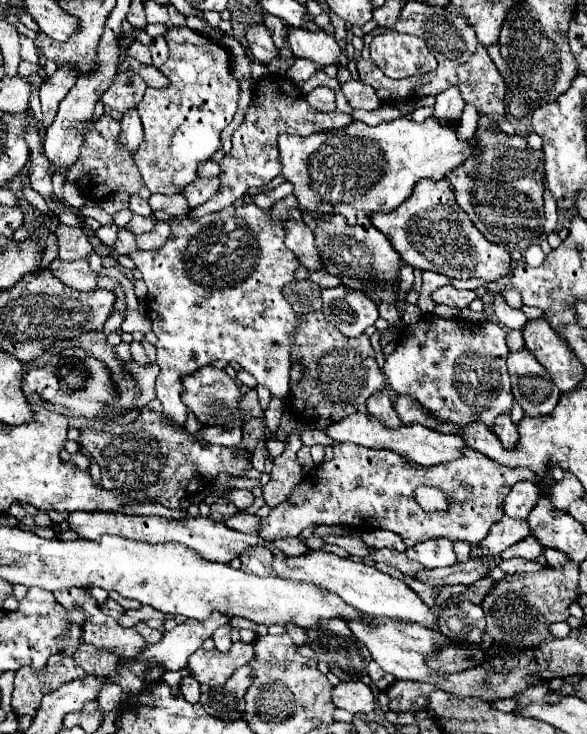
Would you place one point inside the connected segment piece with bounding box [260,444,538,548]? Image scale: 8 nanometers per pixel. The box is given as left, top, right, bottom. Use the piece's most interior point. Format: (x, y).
(367, 489)

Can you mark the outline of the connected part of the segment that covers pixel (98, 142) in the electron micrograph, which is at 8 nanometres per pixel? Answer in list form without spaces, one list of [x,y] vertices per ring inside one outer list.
[[[104,114],[96,124],[88,122],[84,124],[84,146],[80,150],[80,156],[76,164],[68,170],[68,180],[76,186],[82,186],[80,190],[84,196],[92,200],[102,200],[110,196],[112,192],[128,192],[128,194],[140,194],[142,198],[150,198],[150,192],[130,156],[124,156],[124,152],[116,152],[116,140],[120,134],[120,124],[112,120],[110,114]]]

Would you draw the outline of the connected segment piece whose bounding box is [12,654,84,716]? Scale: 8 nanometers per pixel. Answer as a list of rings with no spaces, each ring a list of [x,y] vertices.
[[[54,654],[42,670],[24,666],[16,672],[14,680],[14,694],[12,694],[12,708],[16,716],[30,714],[34,716],[36,710],[42,704],[42,698],[48,692],[54,692],[64,682],[76,680],[78,676],[84,676],[84,670],[76,664],[72,656],[66,654]]]

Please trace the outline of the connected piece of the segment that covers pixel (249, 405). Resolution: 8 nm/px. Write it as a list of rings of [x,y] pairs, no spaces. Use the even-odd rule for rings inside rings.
[[[248,390],[244,394],[244,398],[240,400],[238,408],[242,410],[242,414],[246,412],[248,416],[262,416],[262,408],[260,408],[260,402],[258,402],[258,396],[256,396],[256,390]]]

